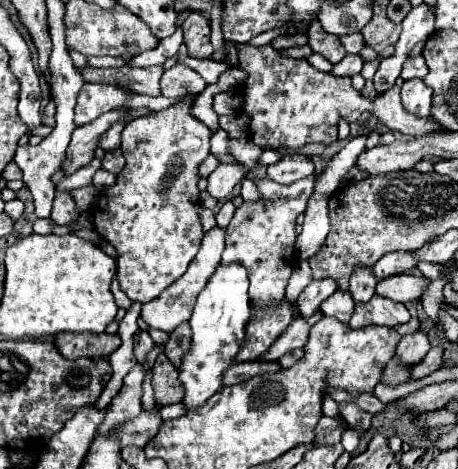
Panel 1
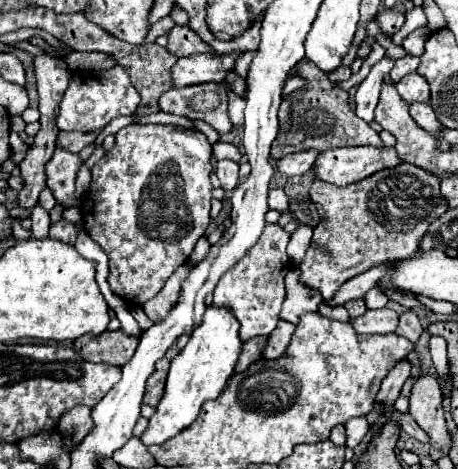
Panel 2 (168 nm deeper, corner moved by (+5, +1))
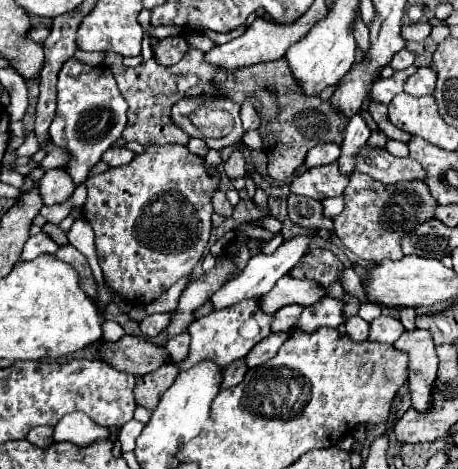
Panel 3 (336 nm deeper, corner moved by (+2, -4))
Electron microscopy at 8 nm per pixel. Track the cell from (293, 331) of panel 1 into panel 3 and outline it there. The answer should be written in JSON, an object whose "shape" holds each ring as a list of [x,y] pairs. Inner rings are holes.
{"shape":[[[240,359],[240,363],[232,363],[232,367],[226,367],[222,371],[222,389],[228,389],[228,387],[234,387],[242,381],[246,369],[244,369],[244,359]]]}

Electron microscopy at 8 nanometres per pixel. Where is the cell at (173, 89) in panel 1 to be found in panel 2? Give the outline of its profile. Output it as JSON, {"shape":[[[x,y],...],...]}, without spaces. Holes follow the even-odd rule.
{"shape":[[[195,54],[187,58],[179,58],[171,68],[173,88],[185,88],[205,82],[221,82],[229,70],[233,70],[235,58],[239,54],[225,54],[225,56],[211,56],[211,54]]]}

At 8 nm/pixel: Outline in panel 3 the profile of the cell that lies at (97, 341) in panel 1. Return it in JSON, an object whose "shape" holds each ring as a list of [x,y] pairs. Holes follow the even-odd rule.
{"shape":[[[124,335],[116,343],[100,341],[100,355],[114,369],[132,375],[148,375],[170,361],[164,347],[152,345],[144,337],[134,335]]]}

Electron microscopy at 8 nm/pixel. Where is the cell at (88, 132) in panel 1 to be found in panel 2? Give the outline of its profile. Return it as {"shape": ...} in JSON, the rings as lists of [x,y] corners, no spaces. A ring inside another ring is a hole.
{"shape":[[[57,148],[53,158],[47,162],[47,186],[53,190],[57,202],[61,202],[65,208],[75,206],[75,176],[81,164],[83,160],[79,154],[65,148]]]}

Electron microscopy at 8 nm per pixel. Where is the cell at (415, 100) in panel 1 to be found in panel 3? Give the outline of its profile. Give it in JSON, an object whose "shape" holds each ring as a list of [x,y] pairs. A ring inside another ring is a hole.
{"shape":[[[420,67],[404,85],[404,93],[414,95],[414,97],[422,97],[422,95],[430,95],[434,93],[434,85],[436,85],[436,71],[432,67]]]}

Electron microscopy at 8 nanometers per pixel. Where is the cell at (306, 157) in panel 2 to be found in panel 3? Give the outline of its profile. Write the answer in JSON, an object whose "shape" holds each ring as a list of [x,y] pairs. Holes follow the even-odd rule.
{"shape":[[[324,143],[324,145],[316,145],[308,151],[304,165],[306,167],[320,167],[320,165],[328,165],[338,161],[340,155],[340,147],[336,143]]]}

